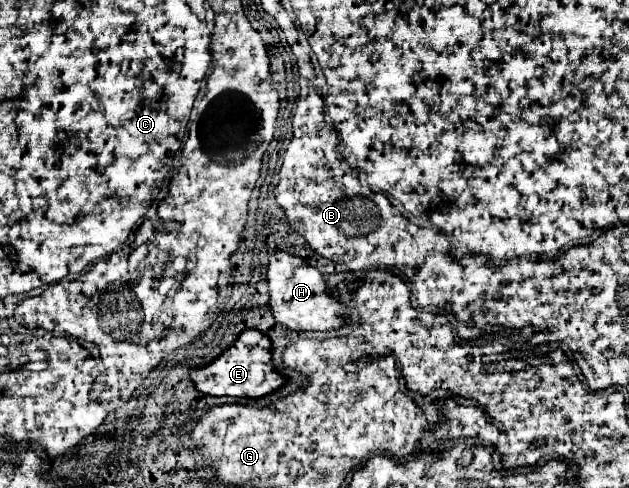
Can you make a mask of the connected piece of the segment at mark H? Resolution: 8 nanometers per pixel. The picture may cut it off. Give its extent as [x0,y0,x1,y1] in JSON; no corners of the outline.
[267,252,345,330]

